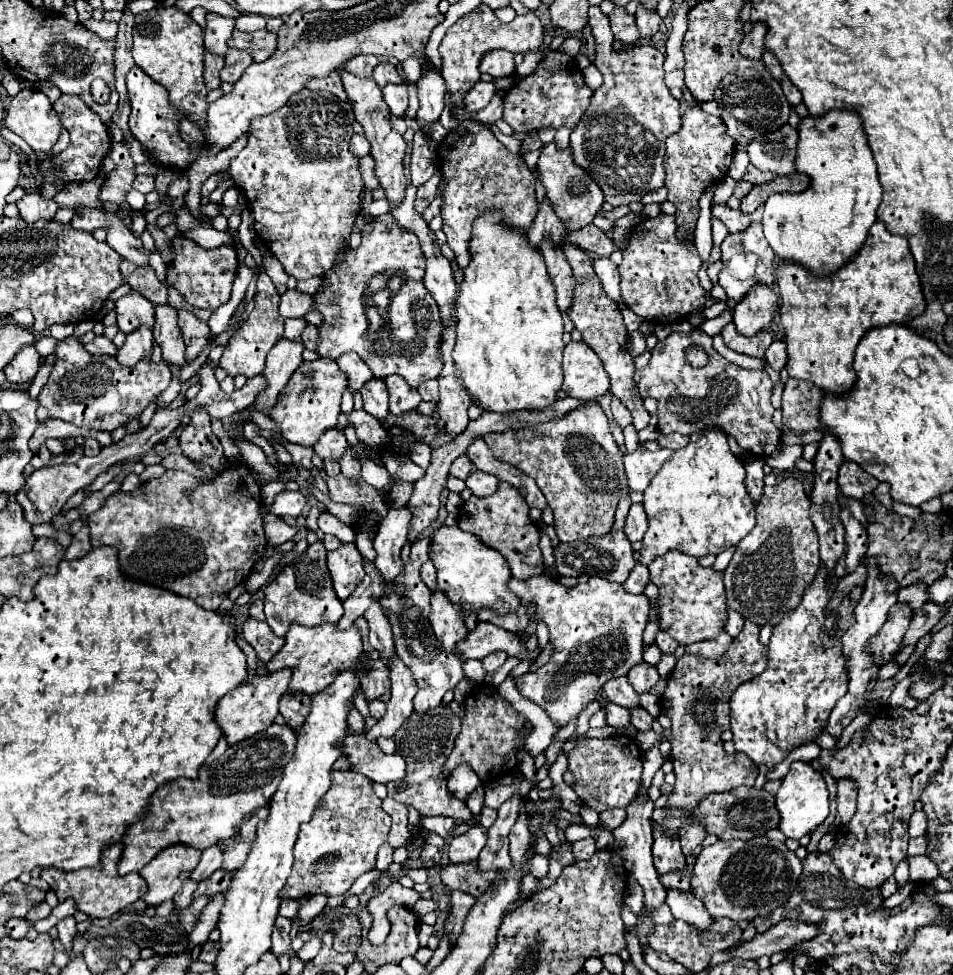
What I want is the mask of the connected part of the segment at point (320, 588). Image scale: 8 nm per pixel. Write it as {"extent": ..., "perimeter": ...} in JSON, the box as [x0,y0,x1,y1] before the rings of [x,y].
{"extent":[264,541,344,637],"perimeter":[[[322,541],[312,543],[304,553],[306,555],[300,561],[284,565],[282,573],[264,589],[266,623],[270,625],[272,633],[278,637],[284,637],[292,623],[298,623],[304,627],[318,627],[324,623],[334,625],[344,613],[342,601],[336,597],[332,589],[332,579],[326,567],[326,549]]]}

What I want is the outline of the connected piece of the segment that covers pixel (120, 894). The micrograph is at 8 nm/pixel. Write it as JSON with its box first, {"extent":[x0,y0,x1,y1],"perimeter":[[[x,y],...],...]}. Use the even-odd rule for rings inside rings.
{"extent":[42,843,146,919],"perimeter":[[[114,843],[108,849],[102,851],[102,863],[104,867],[100,871],[96,869],[80,869],[80,871],[62,871],[62,869],[42,869],[42,879],[54,889],[58,901],[64,901],[68,897],[72,897],[76,901],[76,907],[80,911],[84,911],[86,915],[90,915],[92,919],[100,919],[100,917],[112,917],[114,913],[118,913],[120,909],[132,905],[134,901],[142,899],[146,895],[146,881],[142,881],[142,877],[138,873],[130,873],[130,875],[118,875],[118,863],[124,851],[124,843]]]}

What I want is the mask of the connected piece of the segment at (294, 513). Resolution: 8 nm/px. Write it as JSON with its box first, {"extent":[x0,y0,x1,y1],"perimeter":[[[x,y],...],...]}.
{"extent":[268,491,306,517],"perimeter":[[[282,491],[276,495],[274,503],[268,507],[270,513],[274,515],[288,515],[288,517],[298,517],[302,509],[306,507],[306,497],[296,491]]]}

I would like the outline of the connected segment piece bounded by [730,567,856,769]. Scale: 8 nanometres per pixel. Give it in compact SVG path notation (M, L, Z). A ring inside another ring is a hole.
M820 567L816 579L812 581L810 589L806 589L802 603L792 611L786 613L786 617L774 627L770 645L768 645L768 667L762 675L756 675L754 679L746 681L742 687L738 687L730 697L730 731L734 735L736 751L746 753L756 765L766 765L768 769L774 769L794 747L802 743L810 743L816 739L820 731L824 731L830 711L834 709L836 701L846 695L848 691L848 679L846 679L846 659L842 655L842 633L852 625L854 621L854 605L848 597L840 603L840 607L826 615L826 605L830 601L830 595L836 587L836 577L832 577L832 587L826 587L826 569ZM834 621L838 623L836 635L830 637L830 631L834 627Z

